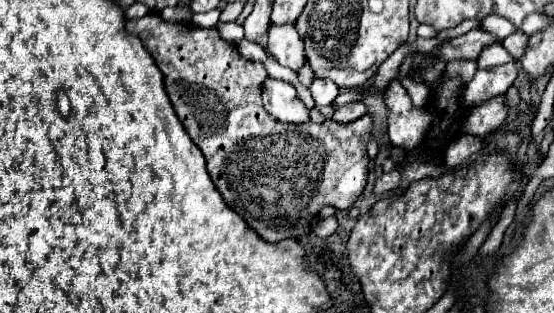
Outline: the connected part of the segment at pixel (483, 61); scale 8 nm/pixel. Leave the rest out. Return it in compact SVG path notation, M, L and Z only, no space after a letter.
M491 43L491 45L483 47L483 51L479 53L477 67L479 69L489 69L489 67L505 65L505 63L511 63L511 61L513 61L513 57L503 49L501 43Z

